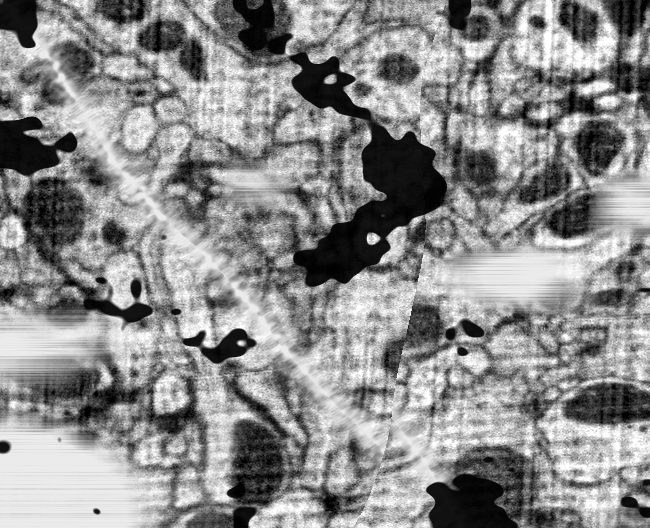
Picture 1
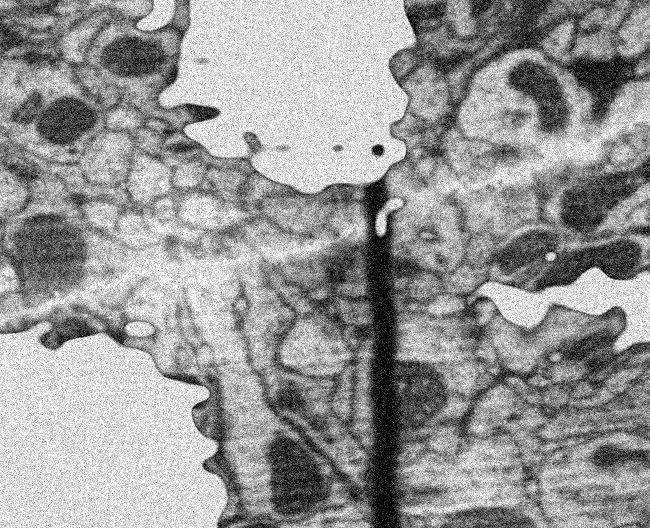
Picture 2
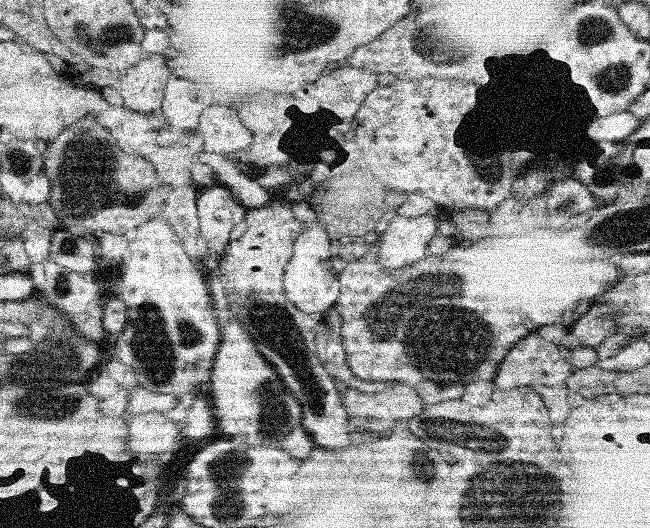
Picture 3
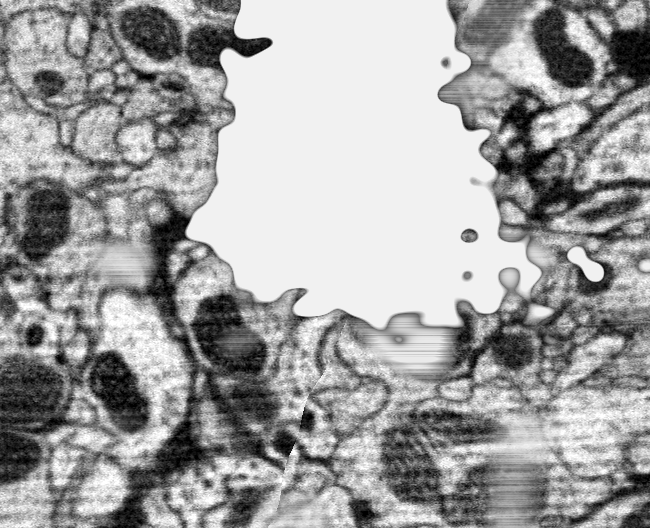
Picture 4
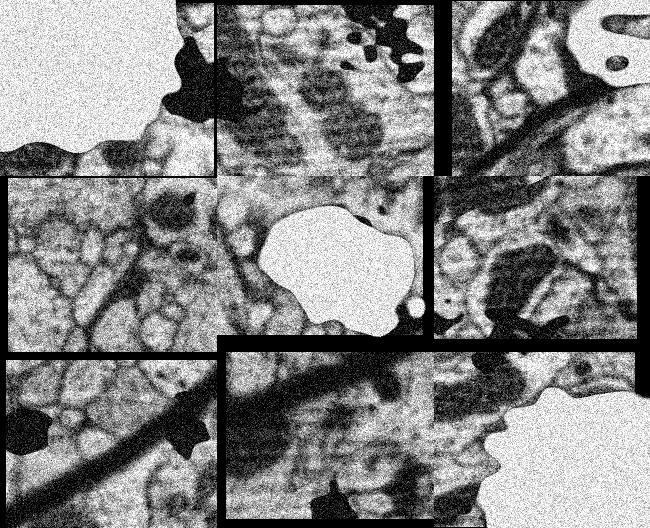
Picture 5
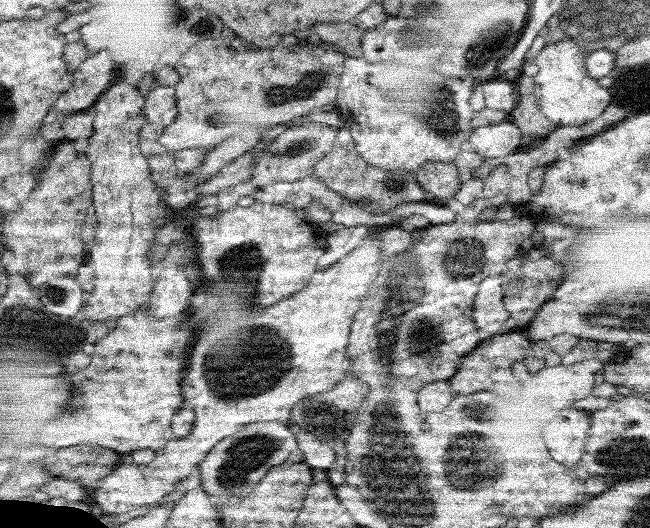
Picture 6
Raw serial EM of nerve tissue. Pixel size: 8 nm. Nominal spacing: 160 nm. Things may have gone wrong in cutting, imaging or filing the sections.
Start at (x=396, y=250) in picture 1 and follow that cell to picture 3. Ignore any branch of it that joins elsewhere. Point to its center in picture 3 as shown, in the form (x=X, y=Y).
(x=404, y=242)

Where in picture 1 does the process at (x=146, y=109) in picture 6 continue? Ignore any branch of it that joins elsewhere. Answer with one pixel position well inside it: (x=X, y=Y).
(x=141, y=125)

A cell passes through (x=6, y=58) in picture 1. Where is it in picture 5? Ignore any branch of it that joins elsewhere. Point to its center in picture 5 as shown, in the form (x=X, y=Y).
(x=59, y=241)

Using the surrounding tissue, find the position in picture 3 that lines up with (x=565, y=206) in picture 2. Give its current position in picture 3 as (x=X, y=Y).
(x=604, y=168)

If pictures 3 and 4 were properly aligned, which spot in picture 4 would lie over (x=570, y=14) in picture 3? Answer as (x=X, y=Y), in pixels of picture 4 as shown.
(x=534, y=3)

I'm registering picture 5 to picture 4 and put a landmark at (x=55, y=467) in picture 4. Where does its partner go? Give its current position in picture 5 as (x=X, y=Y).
(x=314, y=434)

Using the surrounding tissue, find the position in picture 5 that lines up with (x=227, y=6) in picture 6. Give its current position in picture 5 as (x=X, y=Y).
(x=207, y=222)

